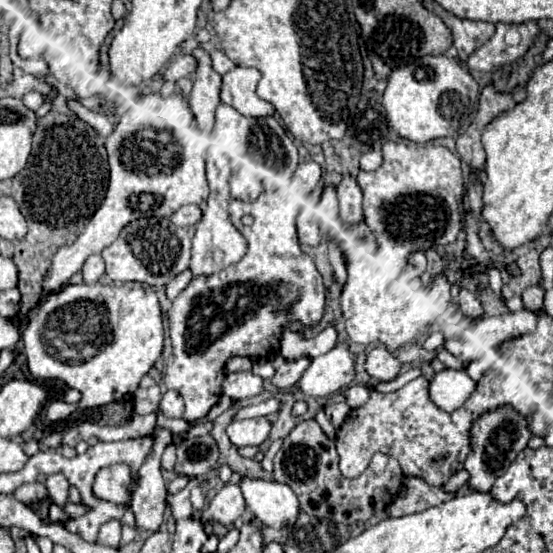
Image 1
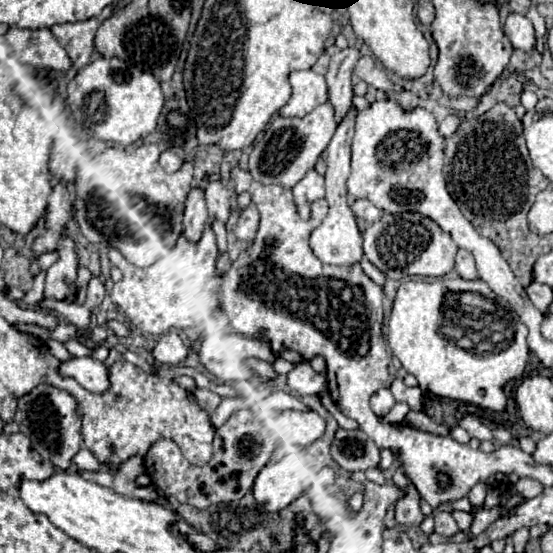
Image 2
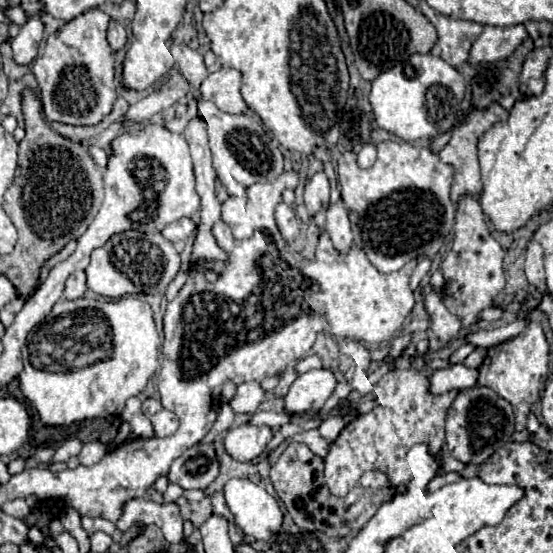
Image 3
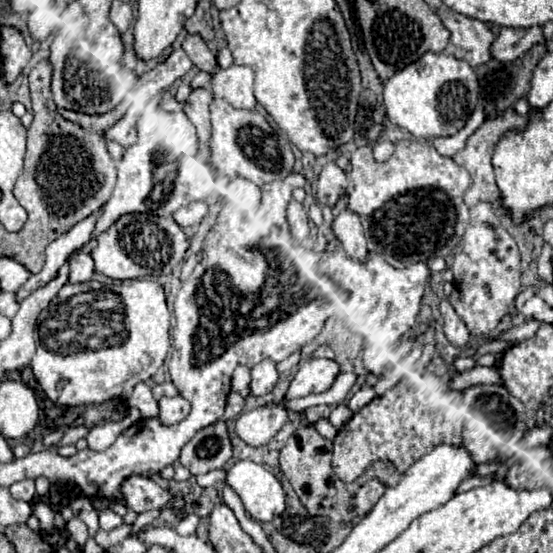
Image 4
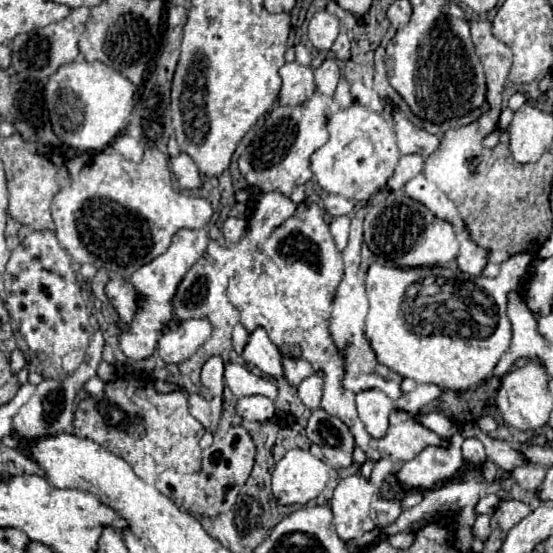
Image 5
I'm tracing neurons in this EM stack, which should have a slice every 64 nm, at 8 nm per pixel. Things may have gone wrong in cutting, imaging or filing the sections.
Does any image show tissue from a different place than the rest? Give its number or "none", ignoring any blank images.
none

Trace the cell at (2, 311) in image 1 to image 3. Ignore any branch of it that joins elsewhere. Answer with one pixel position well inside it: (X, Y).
(6, 316)

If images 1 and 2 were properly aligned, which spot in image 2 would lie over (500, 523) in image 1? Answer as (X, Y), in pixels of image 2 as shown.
(47, 508)

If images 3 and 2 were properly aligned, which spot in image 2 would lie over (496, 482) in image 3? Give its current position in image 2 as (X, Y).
(32, 475)

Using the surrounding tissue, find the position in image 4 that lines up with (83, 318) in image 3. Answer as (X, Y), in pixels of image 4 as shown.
(93, 302)

